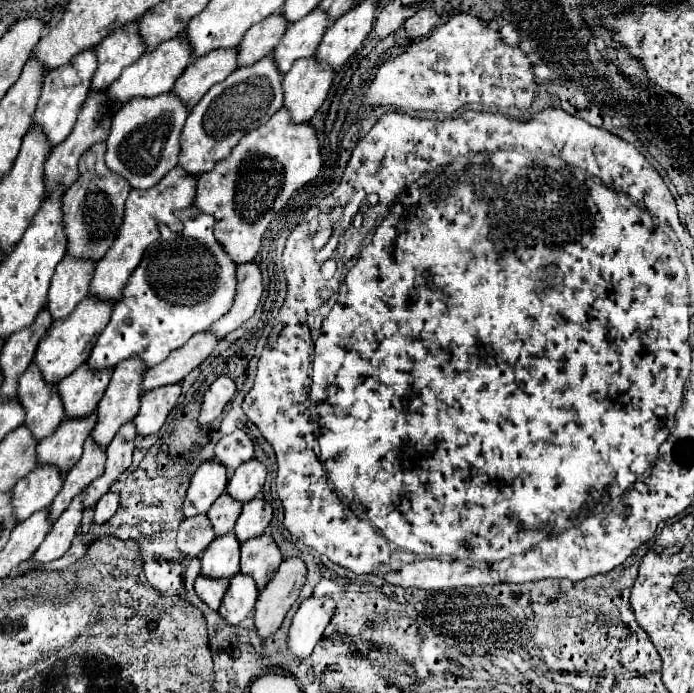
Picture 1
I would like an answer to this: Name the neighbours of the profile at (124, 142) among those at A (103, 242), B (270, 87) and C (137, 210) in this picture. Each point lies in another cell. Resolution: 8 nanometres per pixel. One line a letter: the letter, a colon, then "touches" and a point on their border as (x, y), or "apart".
A: touches (104, 159)
B: touches (179, 137)
C: touches (157, 184)

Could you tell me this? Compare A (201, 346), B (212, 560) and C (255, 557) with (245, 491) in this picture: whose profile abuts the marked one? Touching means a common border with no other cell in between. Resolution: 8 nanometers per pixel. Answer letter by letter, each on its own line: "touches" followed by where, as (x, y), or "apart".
A: apart
B: apart
C: apart

